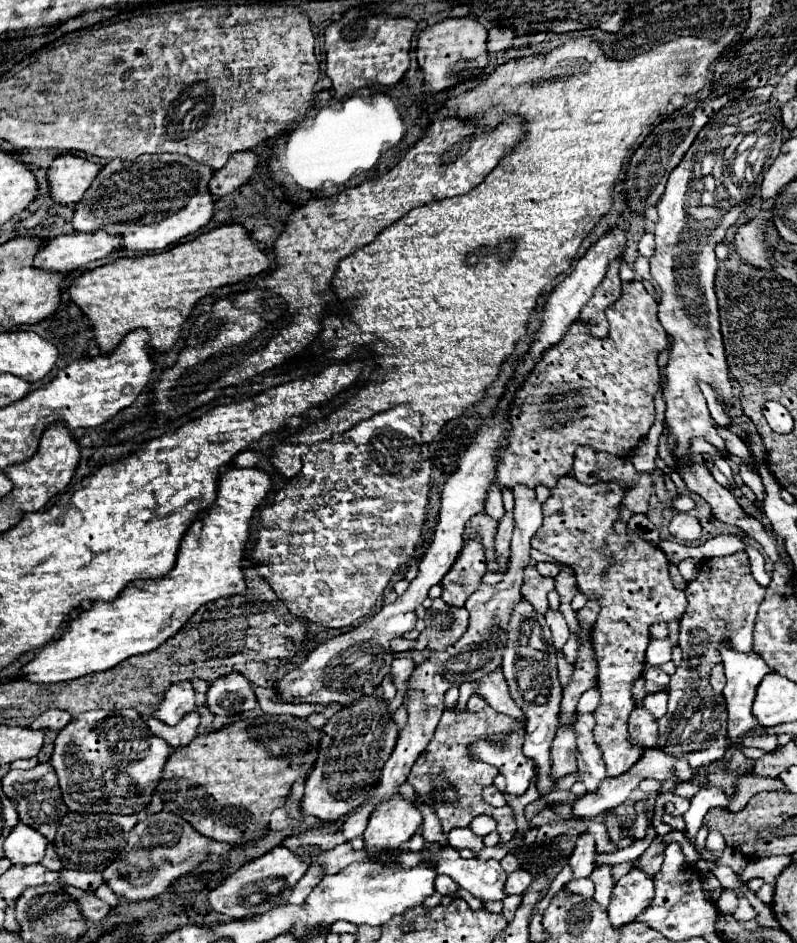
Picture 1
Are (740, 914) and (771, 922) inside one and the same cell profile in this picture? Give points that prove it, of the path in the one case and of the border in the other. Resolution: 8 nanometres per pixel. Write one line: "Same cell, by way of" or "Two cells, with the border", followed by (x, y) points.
Two cells, with the border (742, 887), (744, 889), (745, 897), (753, 904), (753, 907), (758, 911), (758, 917), (756, 918), (756, 920)

